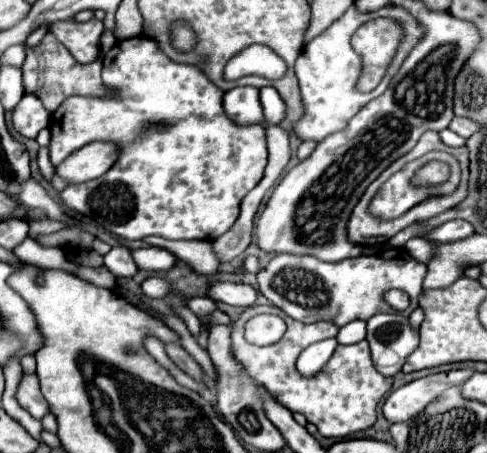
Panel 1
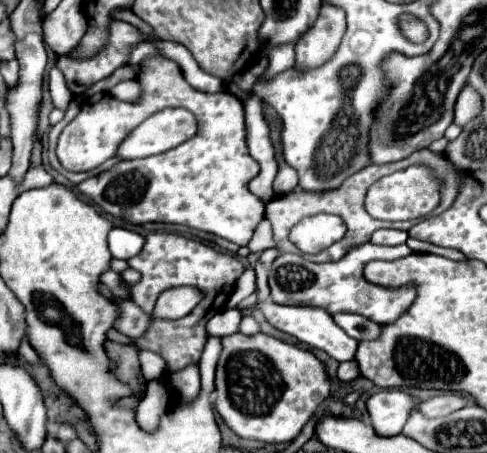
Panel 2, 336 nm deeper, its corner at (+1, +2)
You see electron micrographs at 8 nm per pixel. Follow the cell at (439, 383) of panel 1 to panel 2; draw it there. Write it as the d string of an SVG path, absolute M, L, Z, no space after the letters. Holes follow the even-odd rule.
M382 390L366 402L372 426L380 436L396 436L402 432L408 414L420 406L420 398L402 390Z

